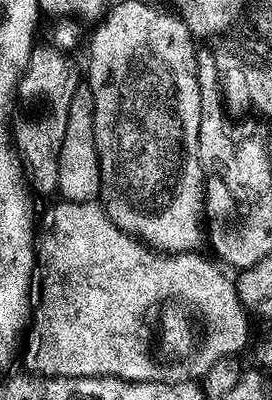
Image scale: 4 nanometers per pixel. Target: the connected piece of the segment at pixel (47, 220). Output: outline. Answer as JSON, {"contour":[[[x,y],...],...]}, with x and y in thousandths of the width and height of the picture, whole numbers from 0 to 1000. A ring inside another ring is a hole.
{"contour":[[[206,503],[206,510],[180,523],[176,530],[158,530],[154,538],[154,585],[140,598],[140,688],[162,700],[143,700],[140,708],[140,755],[125,768],[125,795],[110,808],[110,825],[96,838],[96,868],[103,858],[103,880],[88,888],[88,908],[107,930],[143,933],[165,943],[199,938],[257,938],[265,943],[324,943],[331,938],[415,938],[426,948],[474,948],[485,958],[669,958],[680,953],[735,953],[746,950],[750,935],[768,928],[787,913],[787,903],[801,903],[831,888],[857,893],[879,890],[882,875],[912,858],[912,805],[915,790],[904,785],[897,770],[882,760],[882,748],[868,740],[868,713],[849,695],[835,698],[787,660],[765,650],[746,648],[743,640],[721,638],[724,633],[592,633],[540,610],[515,605],[511,598],[489,598],[482,588],[467,588],[449,573],[434,573],[434,563],[419,563],[419,553],[404,553],[397,535],[382,530],[379,515],[364,505],[342,503],[335,508],[239,508],[232,503]]]}

